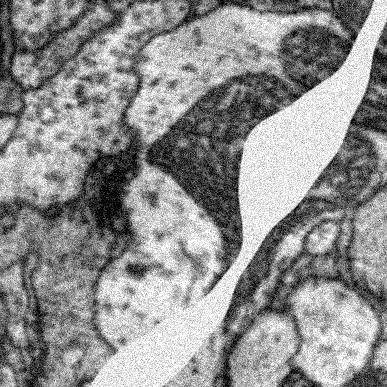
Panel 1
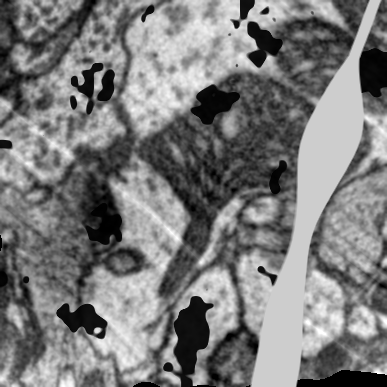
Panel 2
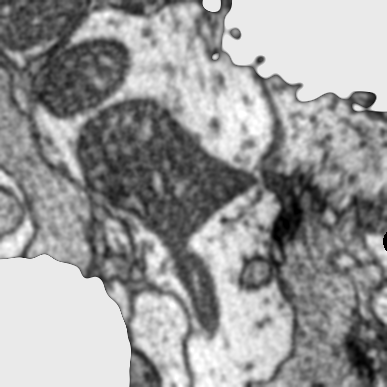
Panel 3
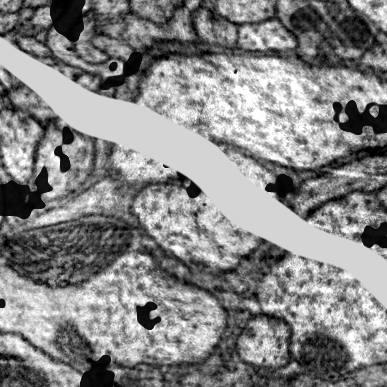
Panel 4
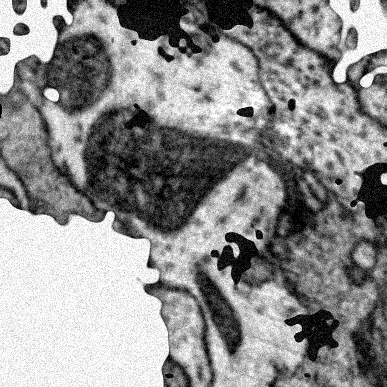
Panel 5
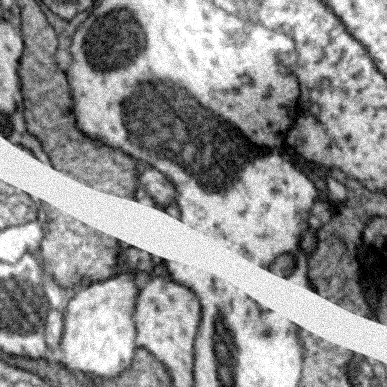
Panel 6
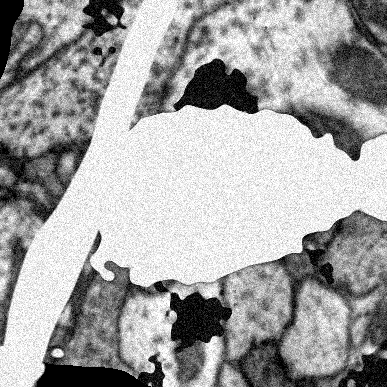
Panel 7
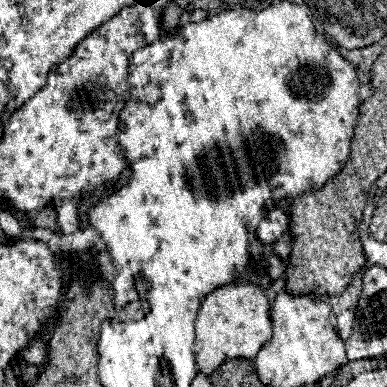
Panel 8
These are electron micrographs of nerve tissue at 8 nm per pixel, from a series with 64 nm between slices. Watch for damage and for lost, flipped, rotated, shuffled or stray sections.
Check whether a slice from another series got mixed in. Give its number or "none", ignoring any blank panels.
4

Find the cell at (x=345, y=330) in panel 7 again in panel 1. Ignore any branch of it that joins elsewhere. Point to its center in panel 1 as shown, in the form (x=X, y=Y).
(x=339, y=332)

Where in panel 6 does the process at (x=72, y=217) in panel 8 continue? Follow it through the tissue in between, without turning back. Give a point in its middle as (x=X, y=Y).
(x=338, y=193)

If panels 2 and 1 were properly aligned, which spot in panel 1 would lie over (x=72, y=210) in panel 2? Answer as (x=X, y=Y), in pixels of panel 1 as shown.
(x=87, y=223)

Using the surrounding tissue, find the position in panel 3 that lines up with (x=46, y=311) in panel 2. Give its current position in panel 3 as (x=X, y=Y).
(x=338, y=325)

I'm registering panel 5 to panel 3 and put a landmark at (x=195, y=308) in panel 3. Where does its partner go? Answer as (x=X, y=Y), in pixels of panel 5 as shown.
(x=208, y=304)

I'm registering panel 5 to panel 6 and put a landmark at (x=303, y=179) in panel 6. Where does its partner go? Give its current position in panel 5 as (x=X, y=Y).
(x=279, y=182)

